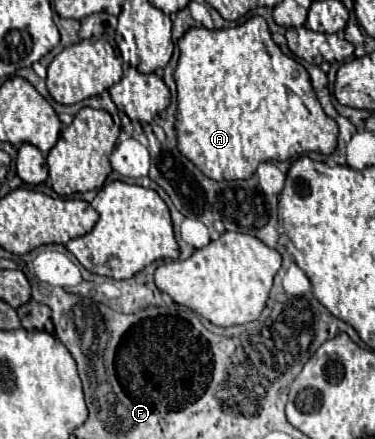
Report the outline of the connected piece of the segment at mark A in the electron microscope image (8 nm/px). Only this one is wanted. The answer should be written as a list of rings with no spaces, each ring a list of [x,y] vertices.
[[[251,16],[245,24],[241,26],[233,26],[233,28],[221,28],[221,30],[207,30],[203,26],[199,28],[189,28],[181,40],[179,40],[179,62],[177,62],[177,70],[175,70],[175,82],[177,82],[177,110],[179,110],[179,118],[175,122],[175,130],[177,130],[177,148],[179,152],[189,158],[205,176],[209,176],[211,180],[245,180],[249,176],[253,176],[253,172],[257,170],[257,166],[261,162],[267,160],[289,160],[295,154],[301,152],[323,152],[323,154],[331,154],[337,148],[337,122],[333,118],[329,118],[319,100],[315,90],[311,88],[311,80],[309,80],[309,72],[305,70],[305,66],[301,62],[297,62],[295,58],[285,56],[279,46],[273,42],[271,32],[267,28],[267,22],[261,16]]]

